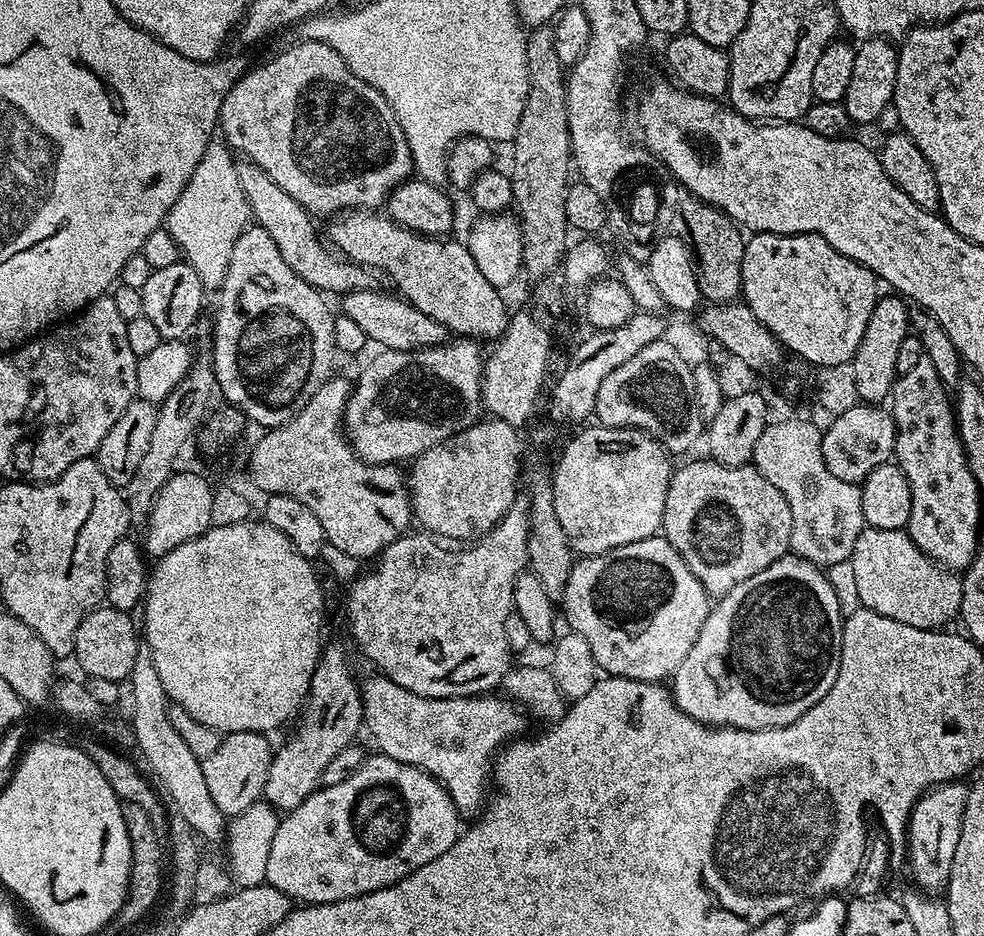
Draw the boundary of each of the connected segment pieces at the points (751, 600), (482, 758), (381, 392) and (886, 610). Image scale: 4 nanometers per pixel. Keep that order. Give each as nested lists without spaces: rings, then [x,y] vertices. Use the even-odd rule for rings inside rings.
[[[791,554],[783,556],[778,562],[766,566],[754,578],[746,578],[746,582],[738,582],[734,590],[730,590],[725,596],[719,597],[711,605],[706,622],[694,642],[690,646],[690,654],[682,658],[682,666],[670,677],[670,691],[672,699],[676,701],[682,711],[690,714],[699,724],[707,724],[718,728],[745,728],[746,730],[762,730],[763,728],[781,728],[806,714],[810,706],[814,706],[834,686],[834,678],[838,678],[838,666],[840,665],[840,647],[842,646],[842,634],[844,633],[844,621],[841,617],[838,598],[831,588],[827,575],[817,565],[808,560],[801,560],[799,556]]]
[[[373,674],[359,681],[360,702],[364,705],[363,727],[376,739],[379,755],[389,756],[403,764],[428,772],[452,796],[454,806],[461,817],[472,818],[486,803],[484,791],[490,788],[492,765],[505,744],[517,739],[525,731],[523,708],[500,694],[479,696],[451,696],[450,698],[426,698],[398,686],[389,676]]]
[[[452,338],[446,344],[436,344],[433,348],[419,348],[413,352],[403,352],[402,350],[380,350],[377,356],[365,366],[360,372],[360,377],[355,377],[354,387],[350,398],[346,402],[346,410],[344,411],[343,430],[344,436],[348,439],[348,445],[356,451],[356,457],[364,460],[368,464],[395,464],[399,465],[400,461],[400,423],[409,424],[414,431],[408,436],[408,448],[412,454],[425,452],[430,450],[435,444],[441,444],[444,440],[448,440],[451,436],[457,436],[462,430],[466,430],[470,426],[474,426],[482,416],[482,401],[480,399],[480,387],[482,386],[482,378],[484,377],[484,361],[485,353],[480,353],[481,345],[472,338]]]
[[[865,527],[864,532],[858,534],[858,542],[854,542],[851,561],[858,586],[858,598],[863,607],[874,610],[886,618],[906,622],[906,626],[937,630],[951,625],[948,623],[959,617],[963,579],[955,571],[941,568],[929,556],[922,554],[922,550],[918,550],[918,546],[914,546],[912,539],[908,537],[907,531]]]

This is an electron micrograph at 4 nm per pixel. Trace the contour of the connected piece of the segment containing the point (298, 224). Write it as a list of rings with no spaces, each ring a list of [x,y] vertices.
[[[243,158],[236,160],[236,166],[239,185],[242,186],[249,204],[251,219],[259,228],[266,230],[266,234],[270,234],[274,246],[278,246],[278,254],[282,254],[286,266],[290,266],[290,270],[294,270],[294,274],[298,274],[302,282],[320,289],[325,294],[343,294],[355,292],[357,288],[369,287],[369,269],[337,255],[322,239],[321,233],[320,236],[316,233],[317,221],[308,215],[308,211],[301,204],[294,202],[294,198],[290,198],[290,194],[286,194],[286,190],[282,190],[282,186],[278,186],[278,182],[274,182],[274,178],[266,174],[266,170],[258,167],[253,160]]]

